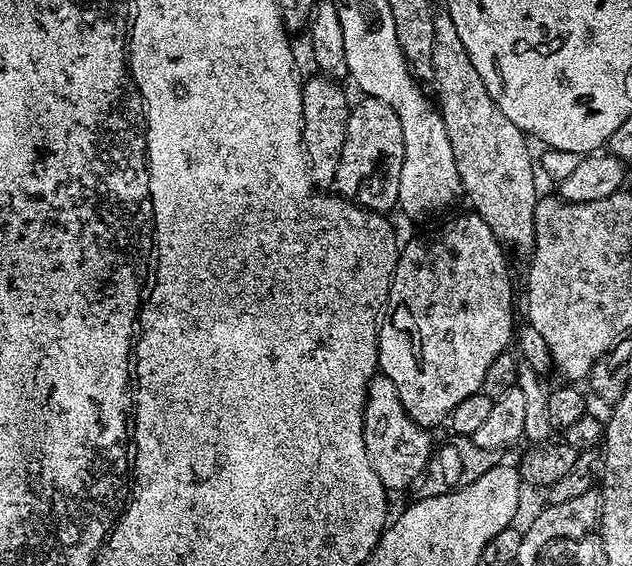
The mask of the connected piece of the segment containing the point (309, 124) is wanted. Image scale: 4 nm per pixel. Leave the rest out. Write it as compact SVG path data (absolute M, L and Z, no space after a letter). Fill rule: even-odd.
M314 73L302 84L302 144L310 166L310 180L318 189L326 189L333 184L336 169L340 169L340 153L344 153L350 107L342 86L339 80L321 73Z

